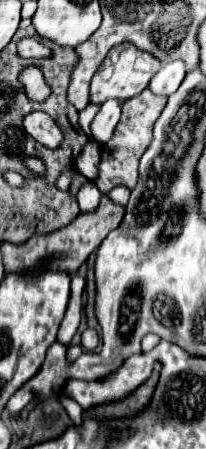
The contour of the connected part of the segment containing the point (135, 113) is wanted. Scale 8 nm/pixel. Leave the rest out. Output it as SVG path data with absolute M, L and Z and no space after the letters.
M148 88L126 100L122 104L122 116L120 122L116 124L114 136L104 144L102 156L100 156L100 164L98 164L98 178L94 180L98 190L112 190L114 186L128 186L130 190L136 184L136 176L138 176L138 160L140 156L146 152L150 140L152 140L152 128L154 128L154 120L158 120L162 108L166 106L166 96L156 96L152 94Z

